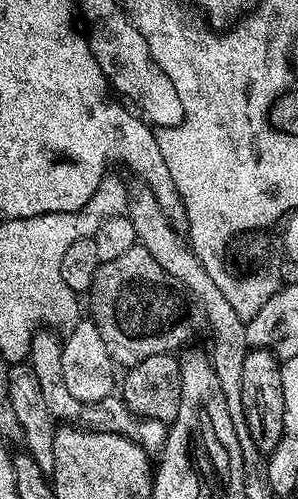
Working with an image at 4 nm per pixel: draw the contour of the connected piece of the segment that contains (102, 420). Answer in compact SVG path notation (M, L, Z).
M49 328L38 330L36 336L31 340L31 348L27 359L28 365L32 366L35 372L35 380L39 380L39 388L43 392L43 400L47 400L47 408L50 415L60 423L67 426L78 426L81 430L98 430L99 432L111 432L122 434L139 444L144 450L150 452L160 451L165 445L165 437L169 435L169 427L159 420L141 418L133 414L131 408L120 396L110 396L98 402L84 402L75 400L63 381L63 356L61 355L60 337L56 338L54 331Z

